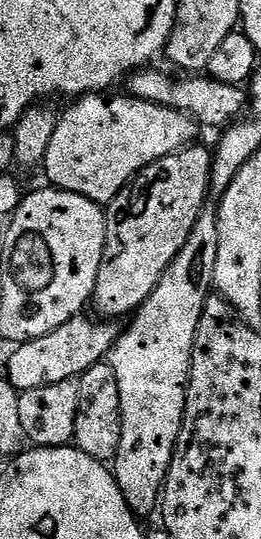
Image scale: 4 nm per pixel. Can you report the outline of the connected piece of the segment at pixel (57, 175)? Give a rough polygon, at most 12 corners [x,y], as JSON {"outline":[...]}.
{"outline":[[129,93],[59,114],[49,186],[108,205],[197,140],[191,115]]}

